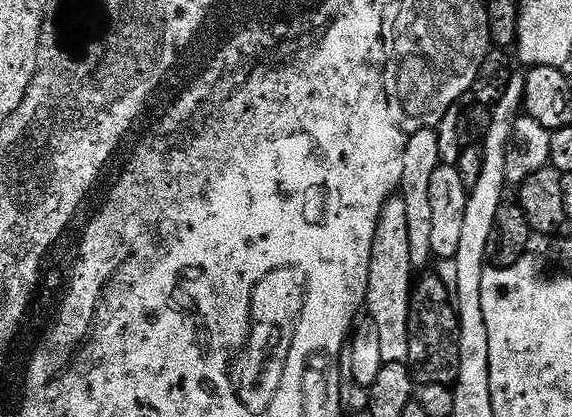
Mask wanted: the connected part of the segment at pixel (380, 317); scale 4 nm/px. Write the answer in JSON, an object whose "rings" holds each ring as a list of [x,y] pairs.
{"rings":[[[393,195],[385,203],[379,216],[377,231],[373,239],[373,255],[369,259],[369,287],[367,288],[366,316],[377,323],[377,340],[381,346],[383,364],[401,363],[407,365],[411,360],[411,291],[413,270],[409,259],[409,218],[405,216],[405,199]]]}

